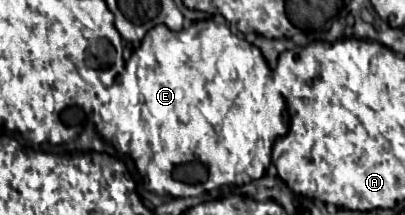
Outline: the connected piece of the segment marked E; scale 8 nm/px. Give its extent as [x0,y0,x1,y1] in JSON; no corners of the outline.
[73,18,287,197]

